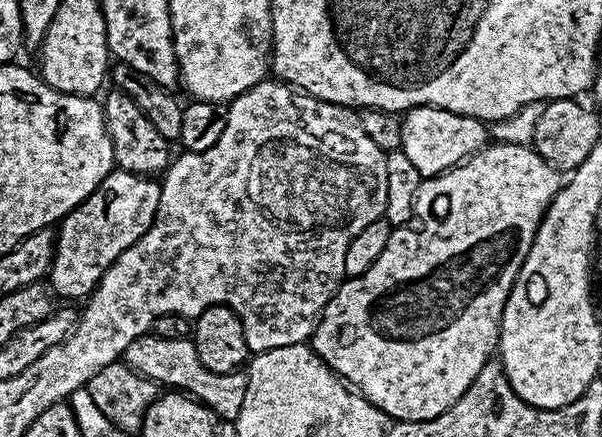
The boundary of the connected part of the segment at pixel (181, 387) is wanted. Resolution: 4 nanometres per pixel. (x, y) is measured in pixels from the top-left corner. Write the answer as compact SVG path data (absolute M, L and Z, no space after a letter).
M149 332L129 344L122 358L130 369L137 370L144 378L151 378L164 388L187 392L203 402L217 419L235 420L242 412L242 400L246 400L247 373L240 370L232 370L228 374L210 372L210 368L198 360L196 345L188 338L159 338Z

